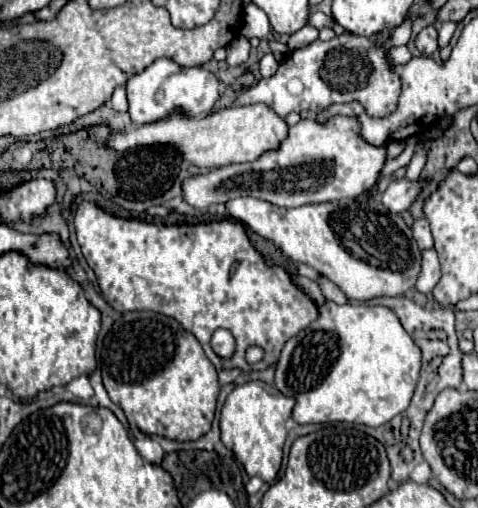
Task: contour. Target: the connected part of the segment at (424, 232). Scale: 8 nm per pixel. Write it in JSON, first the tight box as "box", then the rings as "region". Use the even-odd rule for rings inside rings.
{"box":[413,218,433,250],"region":[[[421,218],[421,220],[415,220],[413,224],[413,238],[415,242],[419,244],[421,250],[427,250],[427,248],[433,248],[433,236],[431,236],[431,228],[429,228],[429,220],[427,218]]]}

